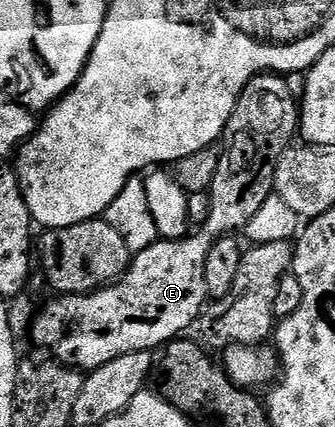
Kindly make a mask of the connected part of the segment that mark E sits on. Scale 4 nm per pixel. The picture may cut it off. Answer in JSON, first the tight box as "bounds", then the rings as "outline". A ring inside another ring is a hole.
{"bounds":[30,74,300,370],"outline":[[[263,74],[254,76],[248,82],[248,86],[244,86],[244,90],[240,94],[240,98],[236,102],[236,106],[232,110],[232,114],[226,123],[226,129],[222,131],[220,141],[220,151],[218,154],[218,165],[216,166],[216,178],[212,178],[210,183],[210,213],[208,218],[193,234],[184,236],[181,240],[164,240],[157,239],[154,244],[148,246],[147,249],[133,253],[129,268],[126,269],[125,276],[121,280],[116,280],[112,284],[107,284],[105,288],[99,288],[96,292],[87,292],[80,296],[72,296],[69,294],[59,295],[58,300],[54,300],[51,304],[46,304],[42,308],[42,313],[34,320],[34,325],[30,328],[30,336],[43,348],[43,353],[49,354],[53,359],[60,361],[67,366],[73,366],[79,370],[93,370],[104,366],[104,362],[112,362],[112,358],[120,358],[124,354],[132,354],[133,352],[149,352],[158,350],[167,342],[179,339],[190,328],[190,323],[197,321],[201,317],[204,309],[208,304],[208,293],[206,291],[206,259],[208,258],[208,250],[212,250],[212,246],[222,236],[228,236],[237,233],[239,230],[245,230],[248,222],[252,222],[254,215],[260,210],[260,206],[264,206],[264,202],[268,202],[268,198],[275,195],[274,175],[276,174],[276,166],[278,160],[286,152],[287,148],[295,143],[296,137],[300,132],[300,108],[296,103],[296,97],[288,92],[285,85],[285,75],[282,74]]]}

